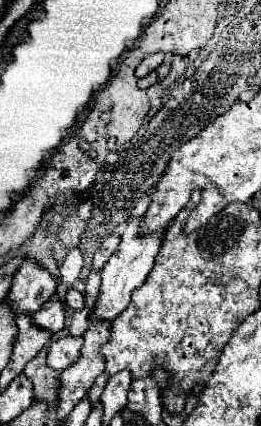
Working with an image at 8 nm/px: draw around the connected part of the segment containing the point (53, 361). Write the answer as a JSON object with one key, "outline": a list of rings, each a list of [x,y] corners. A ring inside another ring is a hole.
{"outline":[[[66,335],[66,337],[58,339],[58,341],[54,341],[50,345],[50,351],[48,351],[48,365],[52,369],[58,369],[58,371],[66,369],[80,355],[82,343],[84,343],[84,339],[74,337],[74,335]]]}

